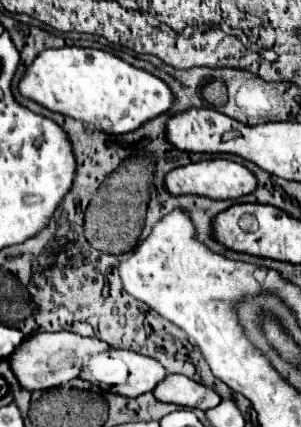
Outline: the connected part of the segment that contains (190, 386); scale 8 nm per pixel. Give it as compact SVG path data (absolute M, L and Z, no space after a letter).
M169 374L155 390L153 390L155 398L161 402L173 402L185 408L201 408L201 410L209 410L215 408L221 400L221 396L203 386L201 382L195 382L183 374Z

